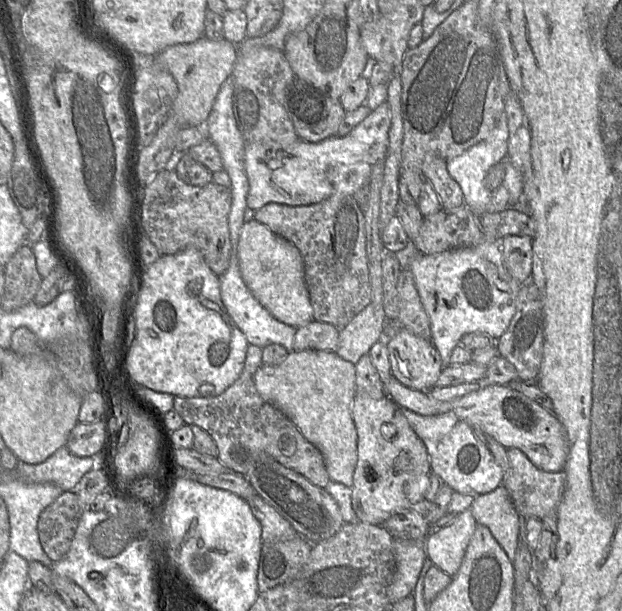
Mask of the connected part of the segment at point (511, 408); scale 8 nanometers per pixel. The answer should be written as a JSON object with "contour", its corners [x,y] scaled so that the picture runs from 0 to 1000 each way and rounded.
{"contour":[[[630,615],[617,632],[619,646],[643,666],[677,679],[728,674],[756,697],[768,697],[814,735],[831,733],[867,768],[879,773],[905,771],[915,728],[905,696],[889,674],[850,653],[817,630],[778,627],[773,635],[727,656],[706,656],[690,640],[658,635]]]}

